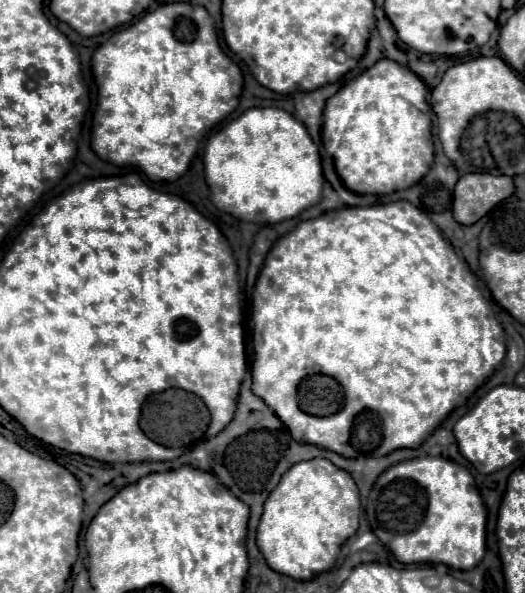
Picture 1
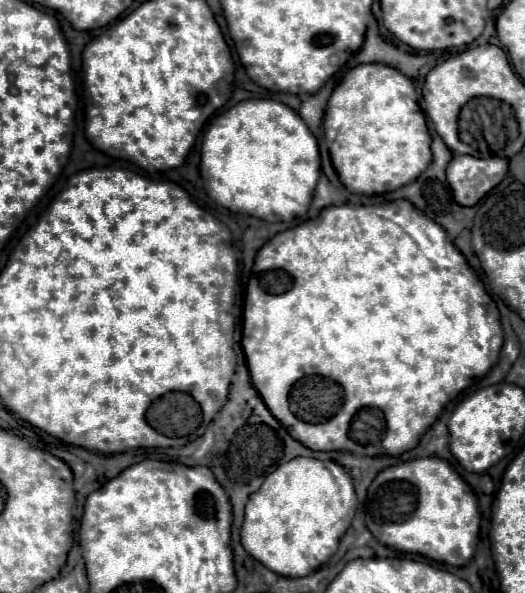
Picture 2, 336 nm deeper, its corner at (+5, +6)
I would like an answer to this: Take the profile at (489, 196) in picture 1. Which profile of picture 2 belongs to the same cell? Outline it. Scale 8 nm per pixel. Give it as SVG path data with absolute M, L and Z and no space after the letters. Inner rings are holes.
M454 155L446 167L446 179L454 191L456 203L472 207L504 179L506 171L508 159L502 157L478 159L470 155Z

